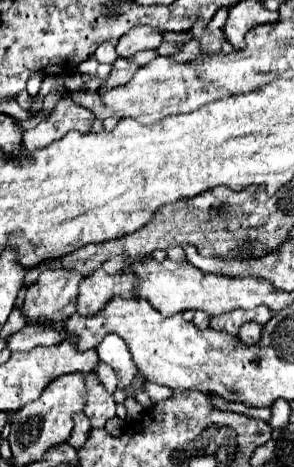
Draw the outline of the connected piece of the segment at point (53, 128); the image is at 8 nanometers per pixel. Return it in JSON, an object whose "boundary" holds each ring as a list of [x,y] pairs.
{"boundary":[[[64,94],[46,120],[42,120],[36,128],[24,132],[24,148],[26,150],[46,148],[52,142],[64,138],[70,130],[90,132],[92,122],[94,114],[84,106],[76,104],[72,100],[72,94]]]}

